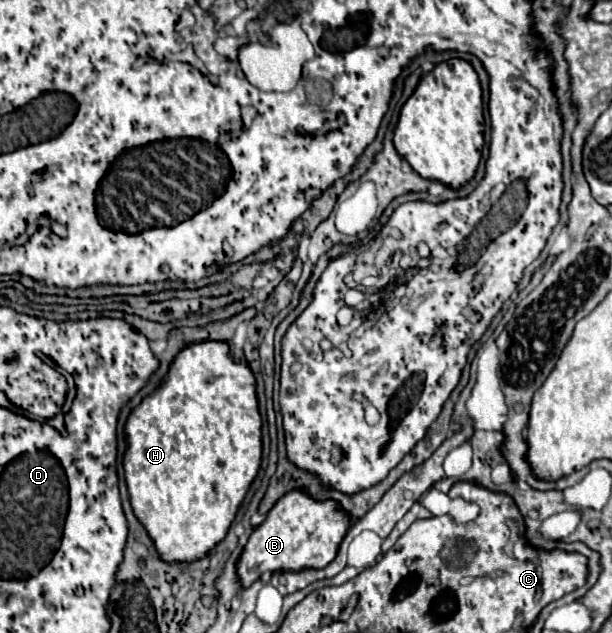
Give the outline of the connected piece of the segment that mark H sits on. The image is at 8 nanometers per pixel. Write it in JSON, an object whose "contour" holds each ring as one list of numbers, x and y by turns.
{"contour":[[208,341,208,343,196,343,186,347,184,351,178,353,176,361,172,363,168,377,162,387,158,387,150,397,146,397,128,417,126,421,126,437,128,437,128,451,124,455,124,471,126,471,126,483,128,483,128,493,130,493,130,503,134,509,134,515,138,521,142,521,144,529,150,533,150,539,154,541,154,547,158,549,158,555,162,561,200,561,218,545,224,541,252,481,258,475,260,463,262,463,262,435,260,435,260,413,258,413,258,399,256,399,256,381,252,371,248,369,246,363,236,363,230,345,228,343,218,343,218,341]]}

